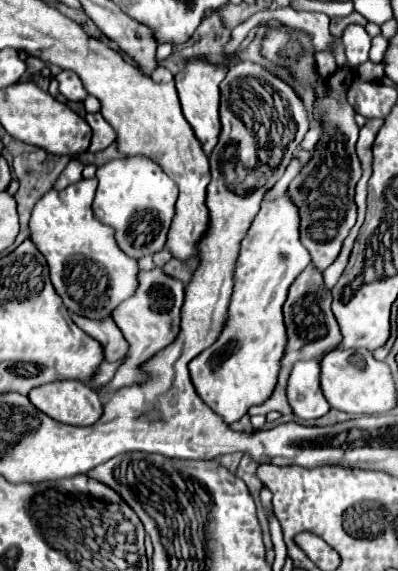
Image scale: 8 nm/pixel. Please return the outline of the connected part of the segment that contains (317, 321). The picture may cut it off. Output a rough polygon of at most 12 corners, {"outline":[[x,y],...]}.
{"outline":[[312,265],[284,303],[288,347],[278,383],[248,415],[290,415],[286,381],[296,361],[318,359],[342,341],[330,291]]}

